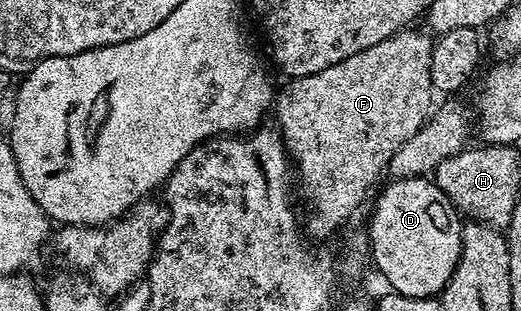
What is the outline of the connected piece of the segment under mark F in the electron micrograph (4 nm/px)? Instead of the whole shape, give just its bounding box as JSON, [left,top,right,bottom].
[275,27,435,237]

